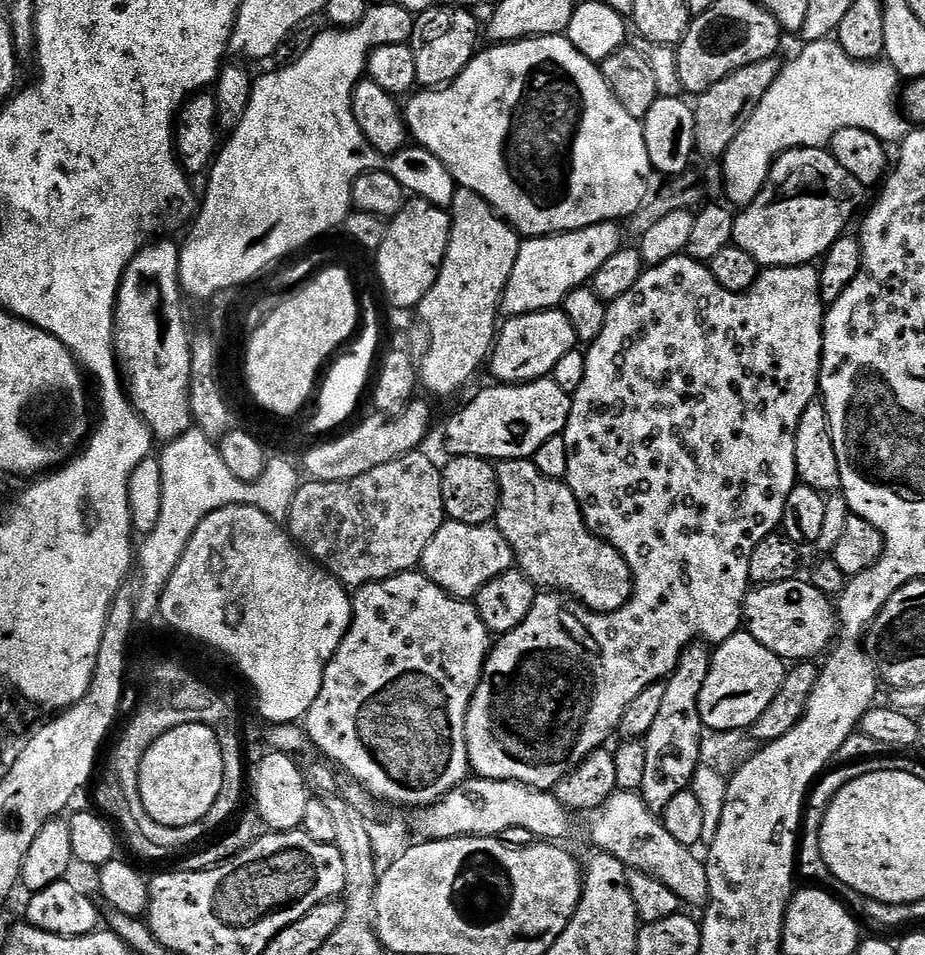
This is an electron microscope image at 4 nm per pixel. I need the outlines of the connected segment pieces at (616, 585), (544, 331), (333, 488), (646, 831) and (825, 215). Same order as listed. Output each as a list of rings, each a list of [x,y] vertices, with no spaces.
[[[501,460],[495,465],[500,501],[494,526],[510,542],[515,567],[540,590],[563,592],[593,612],[617,612],[632,597],[632,571],[622,554],[588,529],[578,498],[564,480],[546,478],[527,460]]]
[[[562,310],[535,312],[525,316],[513,316],[499,325],[496,343],[490,353],[493,381],[502,384],[528,384],[531,380],[551,377],[554,366],[558,366],[565,354],[577,347],[574,326]]]
[[[417,450],[399,456],[394,458],[394,462],[386,462],[386,466],[374,466],[374,470],[342,482],[308,480],[301,483],[298,494],[294,494],[294,502],[290,502],[287,533],[316,564],[336,576],[348,590],[413,571],[419,565],[426,546],[430,546],[430,538],[438,534],[446,519],[441,469],[422,453]]]
[[[617,790],[612,793],[612,797],[606,803],[589,813],[586,820],[588,820],[588,836],[592,839],[593,849],[608,852],[614,858],[618,858],[618,862],[622,862],[625,868],[633,872],[650,874],[655,880],[662,882],[662,886],[674,890],[674,894],[678,894],[678,898],[685,905],[707,905],[708,869],[705,861],[701,857],[699,860],[692,853],[695,851],[689,845],[675,840],[670,830],[666,830],[663,819],[649,810],[647,802],[639,794]]]
[[[792,148],[777,156],[768,172],[764,189],[743,209],[741,216],[735,217],[732,226],[732,239],[746,254],[750,254],[761,266],[774,268],[795,268],[808,266],[819,261],[829,246],[840,236],[845,235],[848,215],[852,208],[848,205],[848,184],[850,177],[824,148]]]

